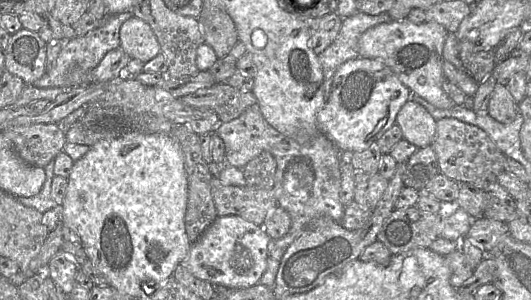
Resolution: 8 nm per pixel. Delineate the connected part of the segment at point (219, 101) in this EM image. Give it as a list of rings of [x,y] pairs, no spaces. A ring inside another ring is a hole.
[[[227,82],[199,89],[180,97],[179,100],[187,106],[213,110],[217,113],[221,123],[239,117],[248,107],[256,103],[252,92],[240,91]]]

